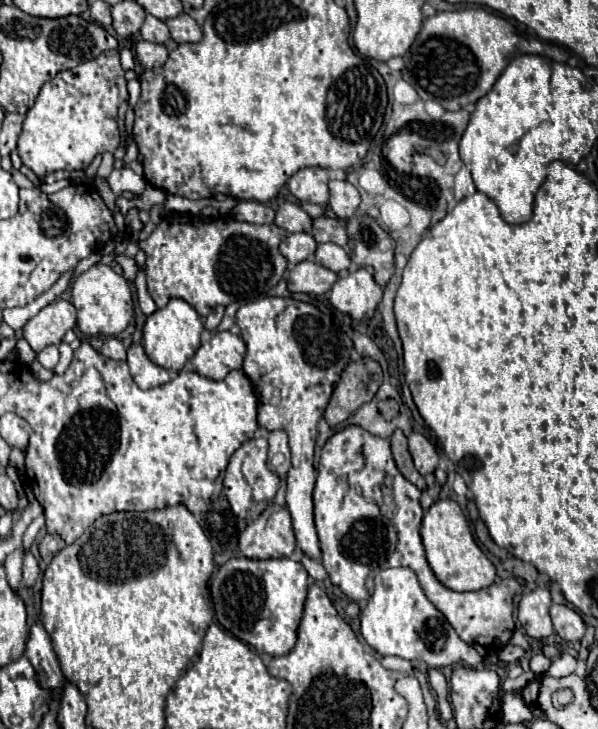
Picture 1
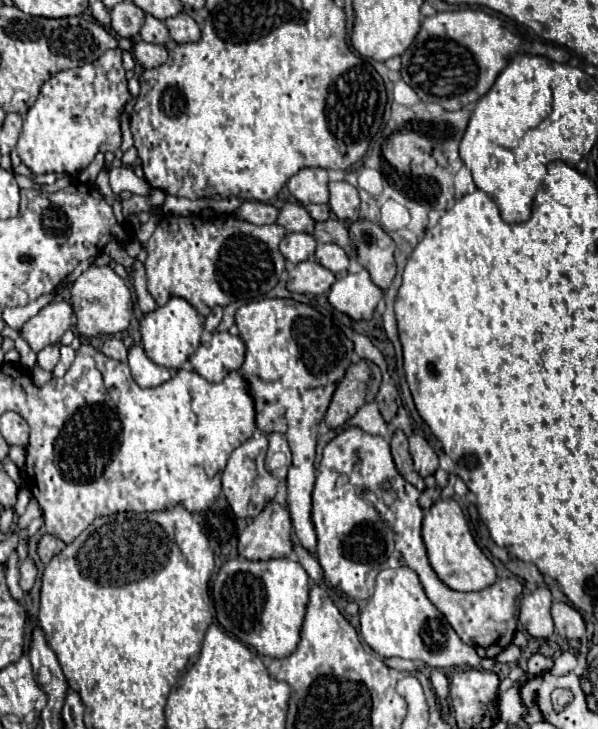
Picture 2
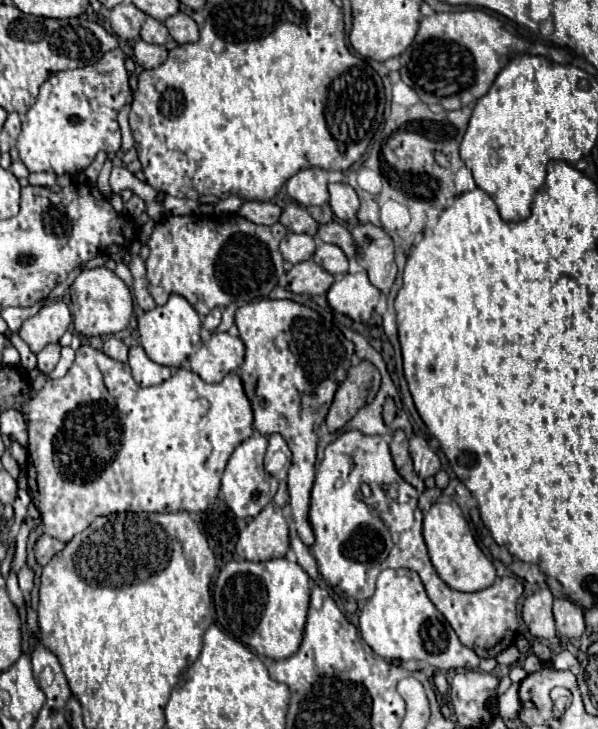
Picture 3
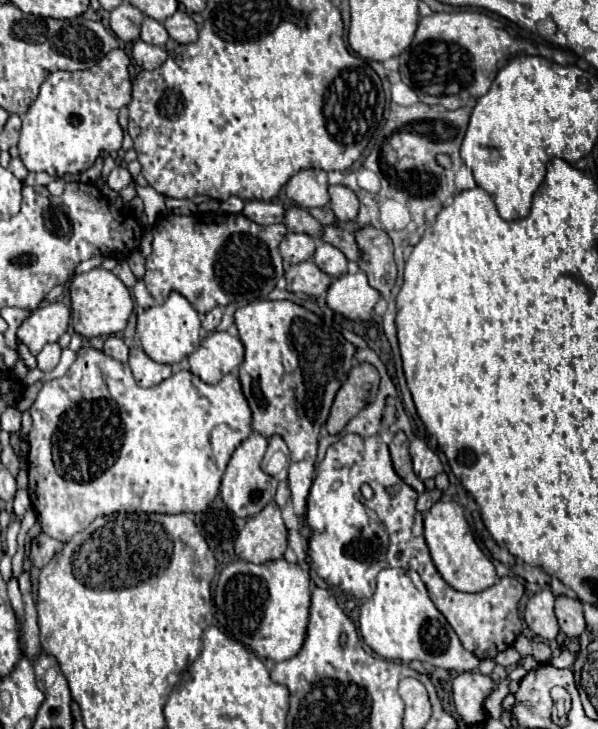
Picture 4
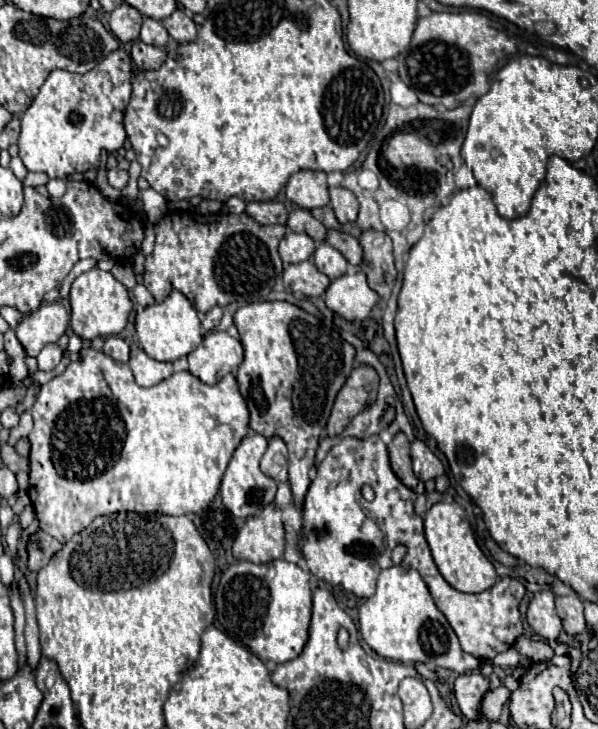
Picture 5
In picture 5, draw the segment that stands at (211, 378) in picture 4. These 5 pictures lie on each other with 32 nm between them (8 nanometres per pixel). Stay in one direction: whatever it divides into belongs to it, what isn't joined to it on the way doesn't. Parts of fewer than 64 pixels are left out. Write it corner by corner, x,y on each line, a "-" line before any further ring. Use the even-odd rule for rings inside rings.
210,332
202,344
188,354
190,372
204,384
216,384
222,376
236,372
242,364
244,348
240,336
232,337
228,332

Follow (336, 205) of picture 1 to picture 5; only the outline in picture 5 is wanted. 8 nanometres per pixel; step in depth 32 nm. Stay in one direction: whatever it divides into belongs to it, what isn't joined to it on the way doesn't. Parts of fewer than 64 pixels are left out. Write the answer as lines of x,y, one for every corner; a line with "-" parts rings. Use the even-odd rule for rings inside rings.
336,186
336,188
330,188
330,206
338,218
340,224
348,224
348,222
354,222
356,216
358,216
358,200
356,196
342,188
342,186

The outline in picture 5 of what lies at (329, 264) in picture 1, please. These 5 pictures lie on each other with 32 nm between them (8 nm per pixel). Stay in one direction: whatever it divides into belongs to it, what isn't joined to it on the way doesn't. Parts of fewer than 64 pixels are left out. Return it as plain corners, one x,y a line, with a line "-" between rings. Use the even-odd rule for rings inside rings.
320,244
314,252
314,264
318,266
320,272
324,272
330,280
334,280
336,276
342,276
346,274
346,258
336,250
332,248
330,244

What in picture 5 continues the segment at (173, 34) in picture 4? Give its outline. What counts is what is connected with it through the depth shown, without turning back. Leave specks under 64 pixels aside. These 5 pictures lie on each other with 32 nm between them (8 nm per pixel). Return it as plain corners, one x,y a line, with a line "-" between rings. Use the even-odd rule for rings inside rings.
178,8
166,20
162,20
162,24
164,24
164,28
168,30
168,34
176,42
192,42
192,40
196,40
196,24
190,18
190,14
186,14
182,8

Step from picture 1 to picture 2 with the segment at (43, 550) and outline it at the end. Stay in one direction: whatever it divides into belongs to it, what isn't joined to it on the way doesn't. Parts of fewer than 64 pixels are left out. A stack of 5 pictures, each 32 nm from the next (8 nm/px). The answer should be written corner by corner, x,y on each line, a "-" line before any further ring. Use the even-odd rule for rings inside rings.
44,536
40,542
38,542
38,554
40,554
40,560
44,562
44,564
48,564
50,560
52,560
52,556
58,552
58,550
62,550
66,544
62,542
62,540
56,540
54,536
-
58,542
60,542
60,546
58,546

